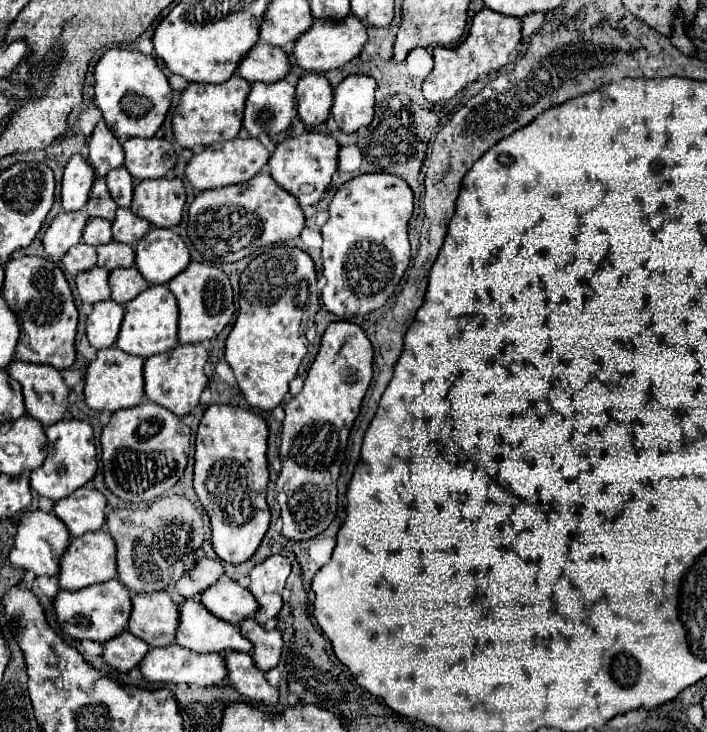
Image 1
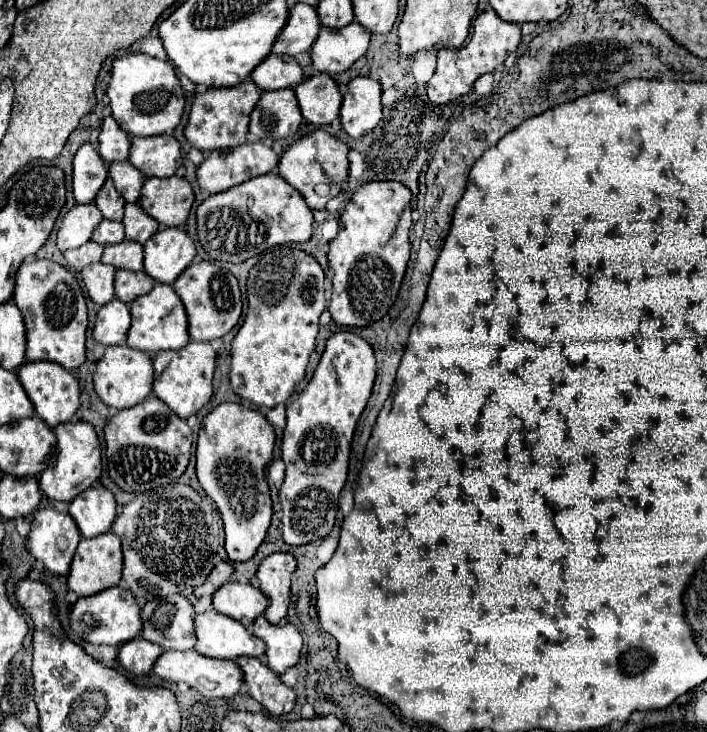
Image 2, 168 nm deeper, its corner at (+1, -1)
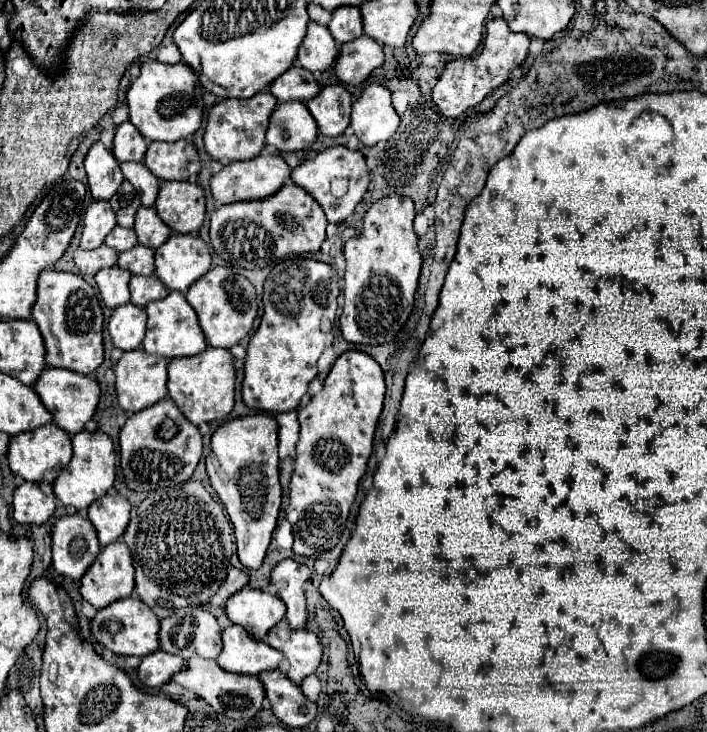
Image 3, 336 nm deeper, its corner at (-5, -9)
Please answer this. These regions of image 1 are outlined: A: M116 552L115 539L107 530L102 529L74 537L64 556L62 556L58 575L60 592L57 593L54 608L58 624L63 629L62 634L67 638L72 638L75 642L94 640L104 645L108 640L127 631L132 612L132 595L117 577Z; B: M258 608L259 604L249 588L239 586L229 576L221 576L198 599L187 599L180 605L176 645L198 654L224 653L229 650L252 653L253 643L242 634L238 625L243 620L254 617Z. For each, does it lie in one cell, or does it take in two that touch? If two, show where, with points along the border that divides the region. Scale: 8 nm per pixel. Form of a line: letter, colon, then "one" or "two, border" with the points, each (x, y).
A: two, border (116, 577), (74, 591), (60, 590)
B: two, border (197, 599), (218, 618), (237, 625)

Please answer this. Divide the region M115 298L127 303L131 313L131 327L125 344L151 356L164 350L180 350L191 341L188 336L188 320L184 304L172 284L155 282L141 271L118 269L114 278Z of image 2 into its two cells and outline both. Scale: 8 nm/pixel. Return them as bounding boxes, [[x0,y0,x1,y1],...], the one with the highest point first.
[[114,269,155,305],[125,282,191,356]]

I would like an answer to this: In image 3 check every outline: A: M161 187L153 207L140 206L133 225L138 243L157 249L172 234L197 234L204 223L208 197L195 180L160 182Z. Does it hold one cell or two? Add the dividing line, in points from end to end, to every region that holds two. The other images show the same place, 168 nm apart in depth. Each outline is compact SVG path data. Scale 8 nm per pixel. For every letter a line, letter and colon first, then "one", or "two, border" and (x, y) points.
A: two, border (154, 206), (159, 218), (173, 233)

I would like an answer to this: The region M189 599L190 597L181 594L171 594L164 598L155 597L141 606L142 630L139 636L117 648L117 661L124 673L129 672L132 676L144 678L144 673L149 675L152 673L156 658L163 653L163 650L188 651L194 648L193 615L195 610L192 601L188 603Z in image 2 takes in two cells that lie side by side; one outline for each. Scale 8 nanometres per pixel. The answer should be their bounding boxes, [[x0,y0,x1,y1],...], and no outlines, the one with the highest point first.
[[139,594,195,651],[117,636,162,678]]

